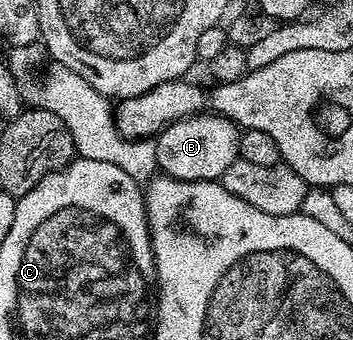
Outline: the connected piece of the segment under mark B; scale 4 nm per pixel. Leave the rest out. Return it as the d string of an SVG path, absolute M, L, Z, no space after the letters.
M203 112L195 117L185 117L158 133L157 164L166 177L180 181L216 181L239 159L241 133L228 117L213 112Z

